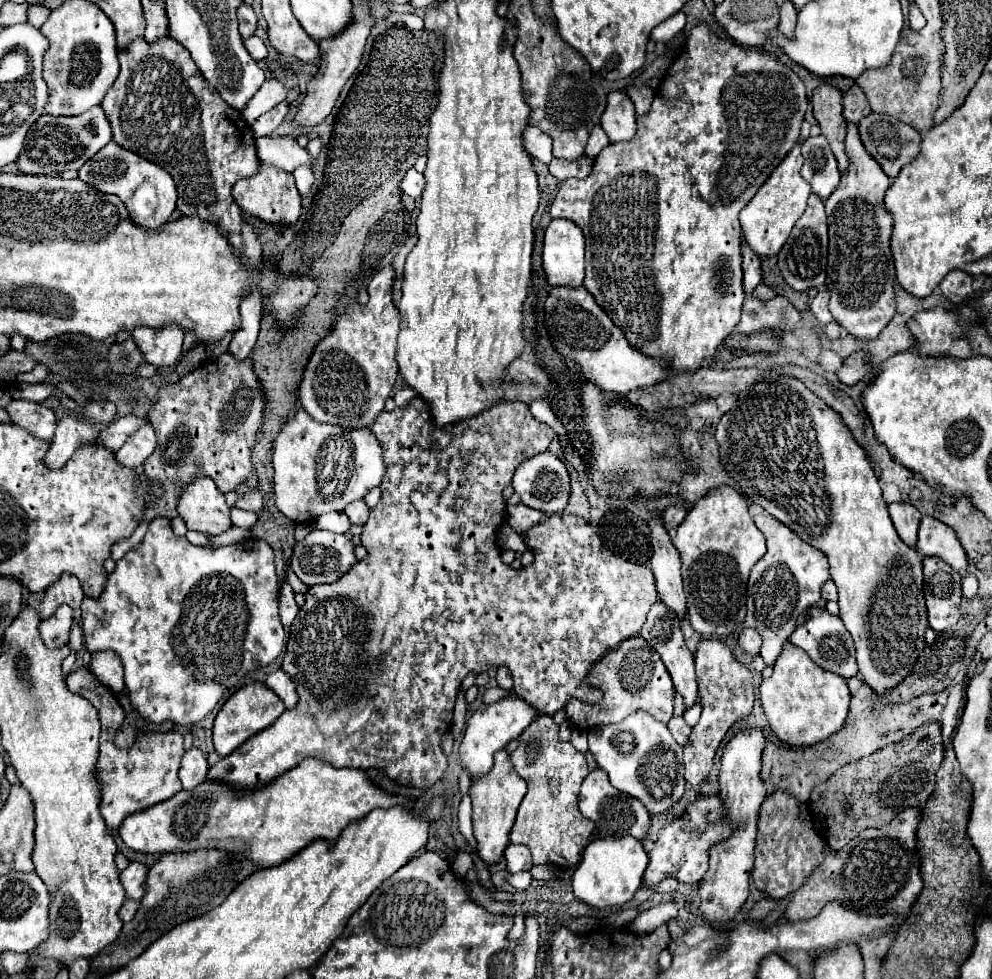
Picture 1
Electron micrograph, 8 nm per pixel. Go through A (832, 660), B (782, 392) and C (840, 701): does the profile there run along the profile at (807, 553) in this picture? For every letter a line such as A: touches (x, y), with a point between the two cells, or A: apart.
A: touches (790, 633)
B: touches (801, 539)
C: touches (780, 652)

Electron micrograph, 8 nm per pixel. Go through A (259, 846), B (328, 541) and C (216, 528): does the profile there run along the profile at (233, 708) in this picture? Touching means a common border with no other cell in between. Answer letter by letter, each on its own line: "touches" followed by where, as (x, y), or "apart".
A: apart
B: apart
C: apart

